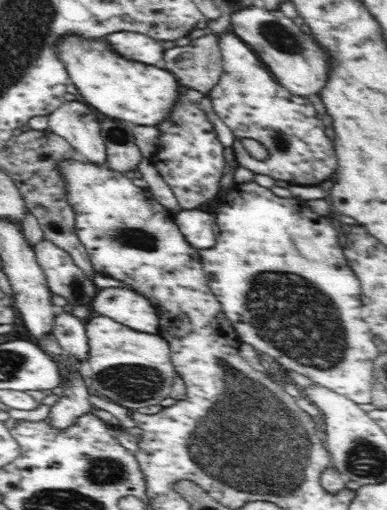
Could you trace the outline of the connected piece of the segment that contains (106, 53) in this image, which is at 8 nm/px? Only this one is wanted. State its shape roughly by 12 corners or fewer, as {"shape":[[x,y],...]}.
{"shape":[[59,38],[57,56],[105,116],[157,127],[184,91],[104,38]]}

